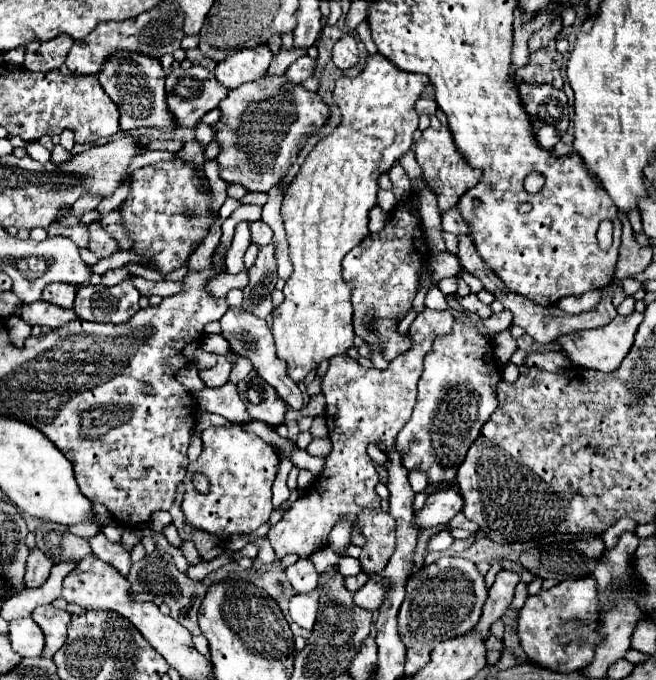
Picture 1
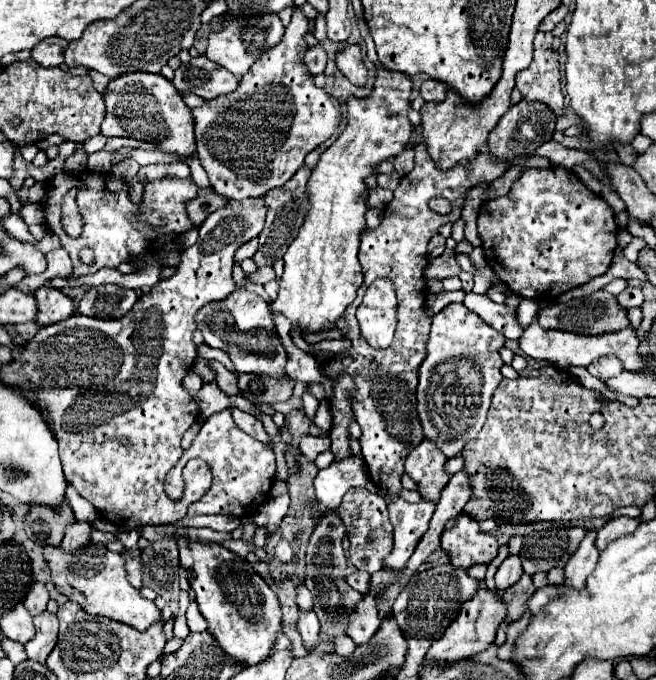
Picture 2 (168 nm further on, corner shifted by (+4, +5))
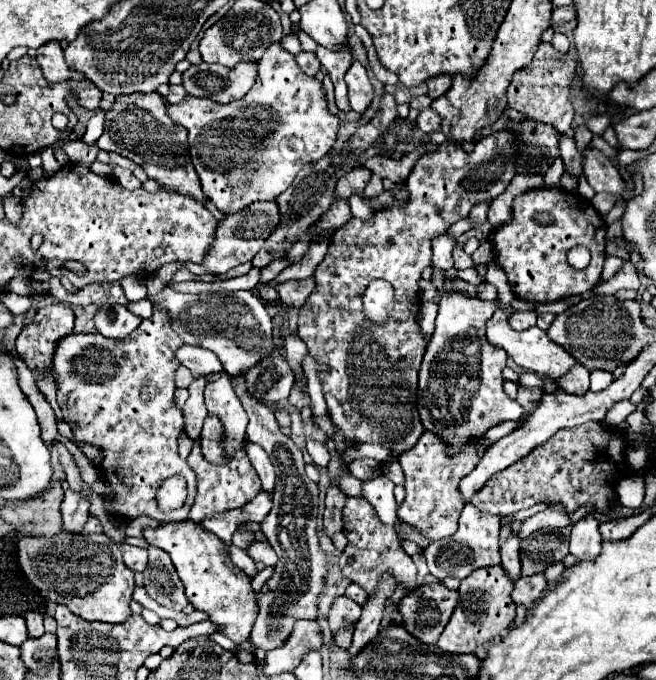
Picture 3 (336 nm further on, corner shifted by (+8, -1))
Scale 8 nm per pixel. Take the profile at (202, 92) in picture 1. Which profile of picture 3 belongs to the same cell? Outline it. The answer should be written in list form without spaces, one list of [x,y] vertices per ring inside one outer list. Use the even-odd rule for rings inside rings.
[[[201,62],[201,64],[191,64],[191,68],[187,72],[183,72],[183,88],[191,96],[211,98],[211,100],[223,104],[223,102],[233,102],[233,100],[243,98],[249,92],[249,88],[253,86],[255,74],[257,74],[255,64],[239,64],[231,70],[227,70],[225,66],[219,66],[219,64]]]

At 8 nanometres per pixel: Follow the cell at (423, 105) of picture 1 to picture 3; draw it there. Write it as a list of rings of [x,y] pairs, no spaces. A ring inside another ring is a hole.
[[[449,74],[439,76],[439,78],[431,78],[431,80],[427,80],[427,96],[435,100],[435,98],[443,96],[449,90],[449,86],[451,86],[451,76]]]

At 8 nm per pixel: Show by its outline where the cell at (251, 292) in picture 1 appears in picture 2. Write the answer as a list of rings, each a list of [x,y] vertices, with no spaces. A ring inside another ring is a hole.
[[[301,166],[287,184],[269,190],[267,196],[263,196],[265,204],[269,206],[269,214],[267,214],[265,230],[259,234],[259,250],[253,256],[257,266],[273,264],[275,260],[279,260],[287,252],[291,240],[295,240],[295,232],[299,232],[299,228],[307,216],[307,180],[309,180],[311,172],[313,172],[311,168]]]

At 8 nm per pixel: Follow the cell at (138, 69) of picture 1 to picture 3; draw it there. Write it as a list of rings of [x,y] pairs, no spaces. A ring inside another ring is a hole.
[[[133,92],[117,96],[113,106],[105,112],[105,126],[97,146],[107,152],[119,152],[121,156],[137,162],[143,166],[149,178],[161,182],[161,186],[167,190],[191,194],[199,202],[205,200],[205,194],[199,186],[199,176],[191,164],[187,130],[169,118],[167,100],[161,94]]]

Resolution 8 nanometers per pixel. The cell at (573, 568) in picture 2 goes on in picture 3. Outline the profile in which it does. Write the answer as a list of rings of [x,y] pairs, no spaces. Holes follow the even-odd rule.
[[[593,516],[581,518],[577,524],[573,524],[571,530],[571,554],[583,562],[593,560],[601,552],[601,534],[599,534],[599,522]]]

